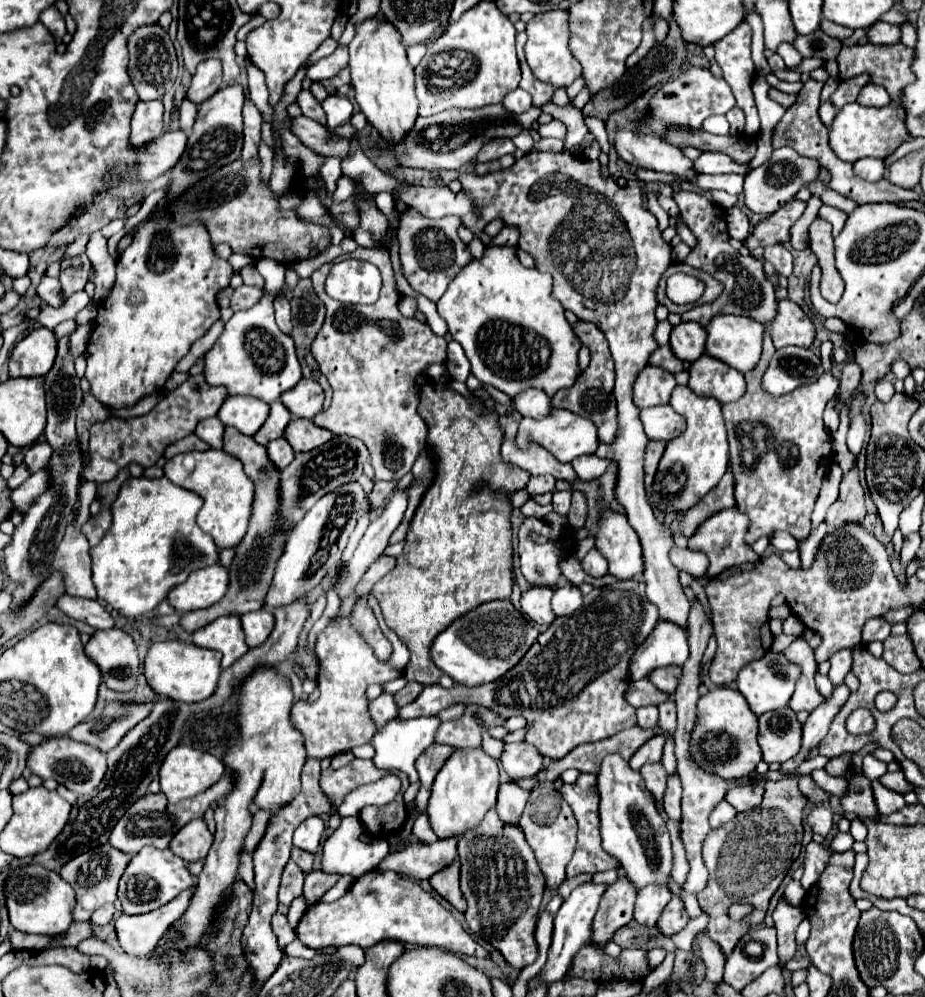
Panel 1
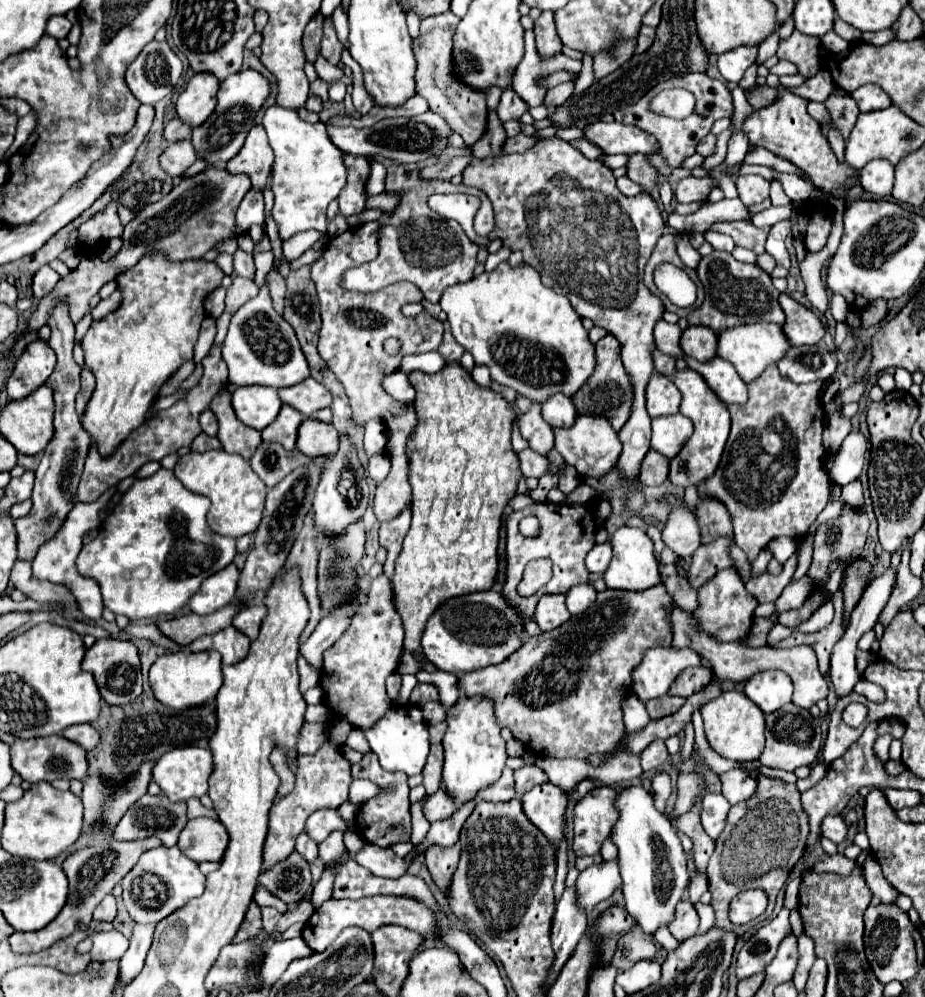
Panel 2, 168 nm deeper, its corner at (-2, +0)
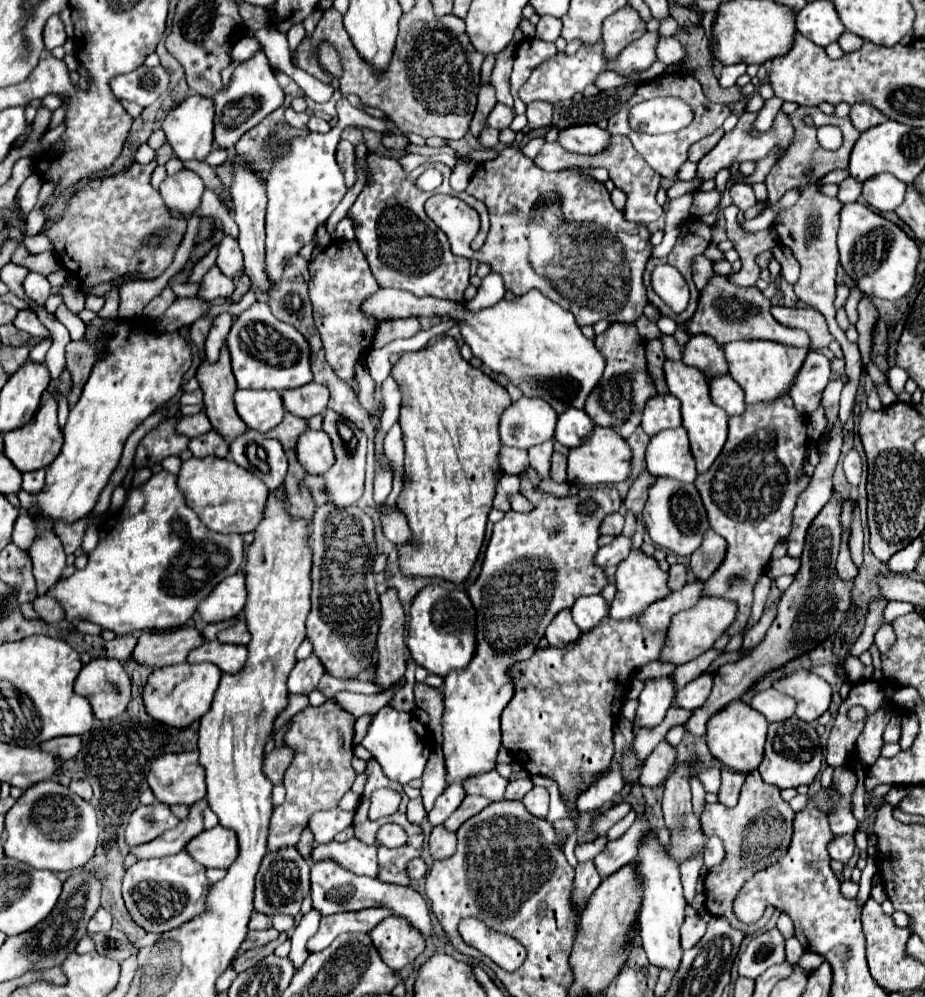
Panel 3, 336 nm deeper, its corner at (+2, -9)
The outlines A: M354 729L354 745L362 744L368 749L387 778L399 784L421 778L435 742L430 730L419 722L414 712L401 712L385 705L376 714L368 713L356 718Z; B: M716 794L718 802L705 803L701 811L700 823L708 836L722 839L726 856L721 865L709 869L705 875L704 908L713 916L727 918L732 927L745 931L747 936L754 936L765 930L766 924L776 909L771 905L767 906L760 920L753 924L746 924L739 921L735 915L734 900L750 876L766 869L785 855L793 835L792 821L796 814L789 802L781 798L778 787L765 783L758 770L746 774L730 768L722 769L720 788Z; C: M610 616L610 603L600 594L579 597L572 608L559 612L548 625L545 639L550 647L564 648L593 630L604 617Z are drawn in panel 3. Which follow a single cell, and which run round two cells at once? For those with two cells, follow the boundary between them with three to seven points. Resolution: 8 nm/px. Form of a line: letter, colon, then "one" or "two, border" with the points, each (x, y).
A: two, border (374, 714), (367, 725), (368, 728), (362, 743)
B: two, border (746, 774), (737, 802), (731, 807), (718, 802)
C: two, border (570, 609), (575, 624), (582, 632)

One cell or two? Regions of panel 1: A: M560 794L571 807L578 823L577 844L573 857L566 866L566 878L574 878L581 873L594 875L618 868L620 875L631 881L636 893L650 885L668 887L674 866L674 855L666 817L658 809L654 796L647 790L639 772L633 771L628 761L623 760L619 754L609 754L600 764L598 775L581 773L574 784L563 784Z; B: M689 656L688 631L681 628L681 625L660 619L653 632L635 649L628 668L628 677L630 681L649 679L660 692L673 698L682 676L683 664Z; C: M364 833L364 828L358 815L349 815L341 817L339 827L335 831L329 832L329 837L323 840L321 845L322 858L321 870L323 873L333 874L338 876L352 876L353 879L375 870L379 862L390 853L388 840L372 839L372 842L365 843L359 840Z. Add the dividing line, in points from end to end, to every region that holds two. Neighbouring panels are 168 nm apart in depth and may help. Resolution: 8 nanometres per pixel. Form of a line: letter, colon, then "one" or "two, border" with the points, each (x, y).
A: two, border (596, 775), (595, 786), (599, 797), (598, 818), (601, 845), (615, 860), (619, 868)
B: two, border (681, 667), (673, 664), (659, 667), (652, 671), (647, 676), (648, 678)
C: one

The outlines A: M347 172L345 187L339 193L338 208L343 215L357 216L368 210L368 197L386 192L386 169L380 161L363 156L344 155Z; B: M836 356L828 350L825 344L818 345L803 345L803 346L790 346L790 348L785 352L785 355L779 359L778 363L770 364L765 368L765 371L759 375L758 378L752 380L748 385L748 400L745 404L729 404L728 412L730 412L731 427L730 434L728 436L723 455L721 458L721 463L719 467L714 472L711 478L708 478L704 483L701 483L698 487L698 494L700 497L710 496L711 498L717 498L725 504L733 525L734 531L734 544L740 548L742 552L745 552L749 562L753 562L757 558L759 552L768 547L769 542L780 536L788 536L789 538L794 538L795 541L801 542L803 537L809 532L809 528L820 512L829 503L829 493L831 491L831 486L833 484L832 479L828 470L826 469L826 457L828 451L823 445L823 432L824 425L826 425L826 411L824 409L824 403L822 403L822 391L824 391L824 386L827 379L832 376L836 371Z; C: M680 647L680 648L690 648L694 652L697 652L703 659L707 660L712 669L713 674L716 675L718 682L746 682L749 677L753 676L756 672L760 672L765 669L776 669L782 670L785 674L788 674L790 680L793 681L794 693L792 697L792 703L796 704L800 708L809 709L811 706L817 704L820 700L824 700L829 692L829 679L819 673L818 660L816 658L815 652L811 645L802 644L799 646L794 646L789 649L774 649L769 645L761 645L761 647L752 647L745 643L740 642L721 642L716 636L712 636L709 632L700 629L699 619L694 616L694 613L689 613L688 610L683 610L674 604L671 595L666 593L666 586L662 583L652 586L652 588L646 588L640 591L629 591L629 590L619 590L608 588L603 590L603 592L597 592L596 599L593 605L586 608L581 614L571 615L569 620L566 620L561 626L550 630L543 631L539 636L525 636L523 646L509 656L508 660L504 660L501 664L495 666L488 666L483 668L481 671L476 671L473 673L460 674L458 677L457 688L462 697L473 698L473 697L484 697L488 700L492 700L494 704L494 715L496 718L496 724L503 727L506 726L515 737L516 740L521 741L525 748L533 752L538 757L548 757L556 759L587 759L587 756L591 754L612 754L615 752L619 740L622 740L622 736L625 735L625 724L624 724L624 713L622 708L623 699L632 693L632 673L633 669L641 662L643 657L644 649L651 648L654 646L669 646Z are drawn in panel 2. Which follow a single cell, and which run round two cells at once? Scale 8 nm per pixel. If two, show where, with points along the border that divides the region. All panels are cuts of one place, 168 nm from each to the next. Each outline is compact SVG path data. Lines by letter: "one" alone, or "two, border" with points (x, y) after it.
A: two, border (370, 159), (370, 173), (365, 185), (365, 191), (368, 196)
B: two, border (778, 363), (777, 369), (779, 373), (795, 383), (805, 383), (817, 379), (826, 380)
C: two, border (673, 603), (665, 609), (665, 618), (671, 628), (672, 644)

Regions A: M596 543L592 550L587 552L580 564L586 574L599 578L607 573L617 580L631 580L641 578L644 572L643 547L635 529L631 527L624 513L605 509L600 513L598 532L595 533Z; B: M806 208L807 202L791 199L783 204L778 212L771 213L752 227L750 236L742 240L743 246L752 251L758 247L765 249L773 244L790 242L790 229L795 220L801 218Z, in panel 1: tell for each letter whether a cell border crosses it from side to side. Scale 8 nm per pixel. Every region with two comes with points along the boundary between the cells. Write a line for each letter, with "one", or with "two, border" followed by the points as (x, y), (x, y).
A: two, border (594, 547), (606, 559), (608, 572)
B: one

